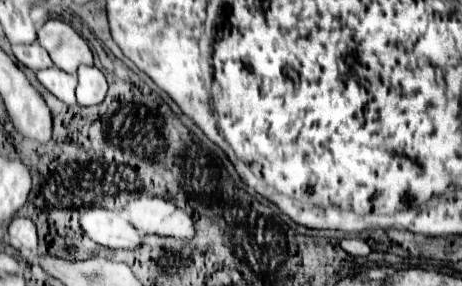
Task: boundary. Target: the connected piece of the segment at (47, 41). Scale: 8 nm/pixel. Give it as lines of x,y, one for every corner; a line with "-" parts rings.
46,21
38,29
38,43
54,59
54,67
66,73
76,73
80,65
92,65
92,53
86,41
64,21

